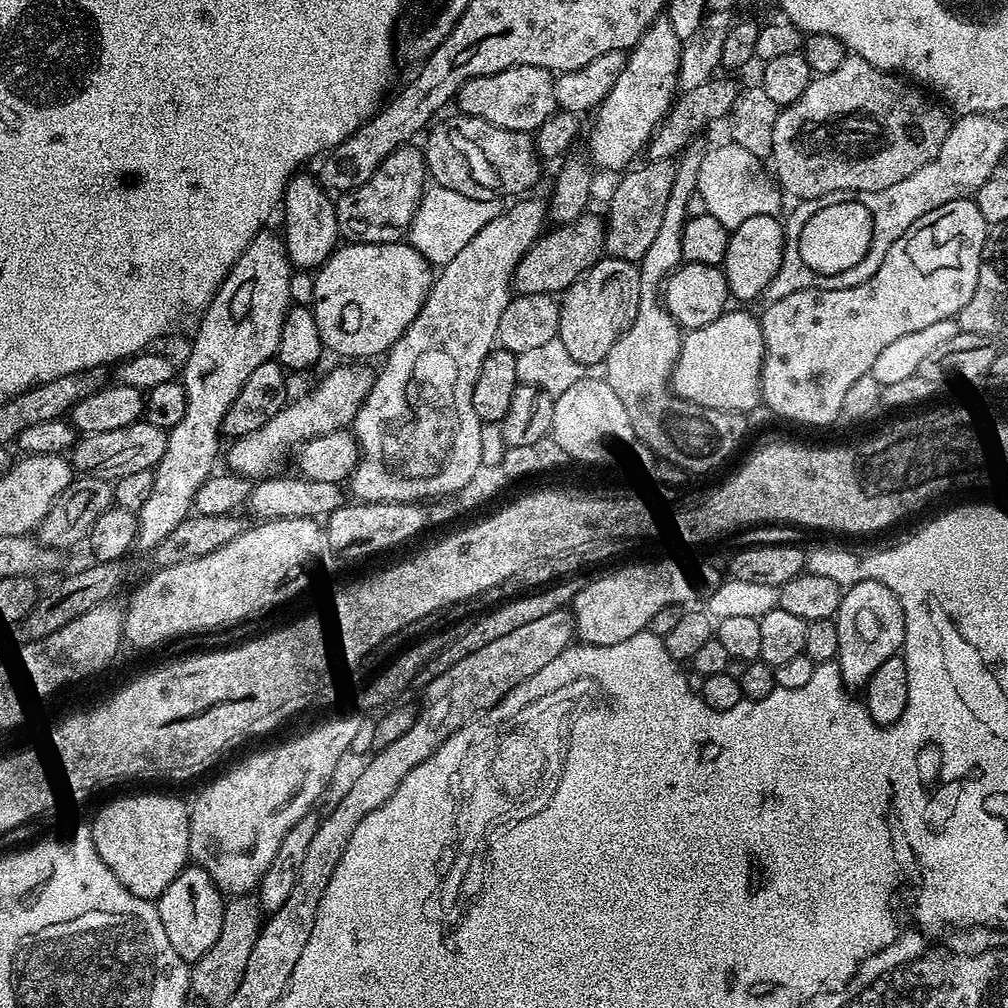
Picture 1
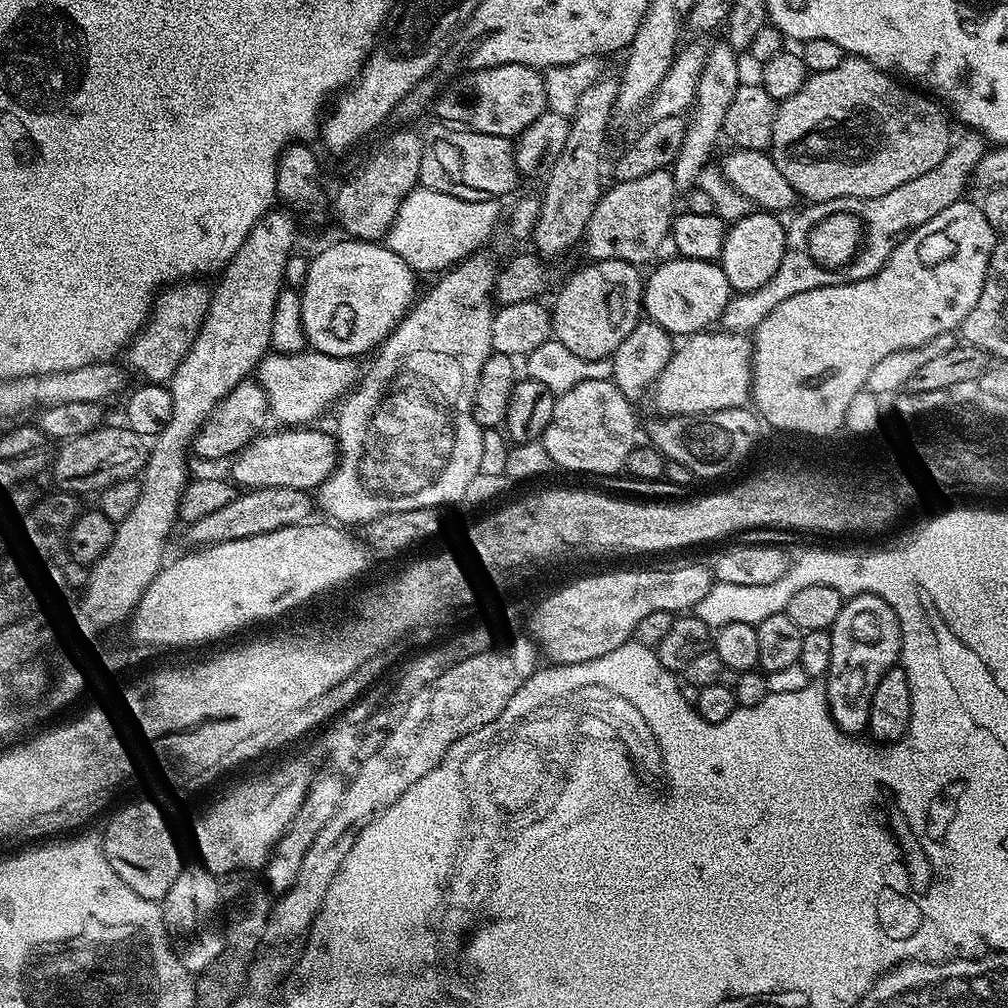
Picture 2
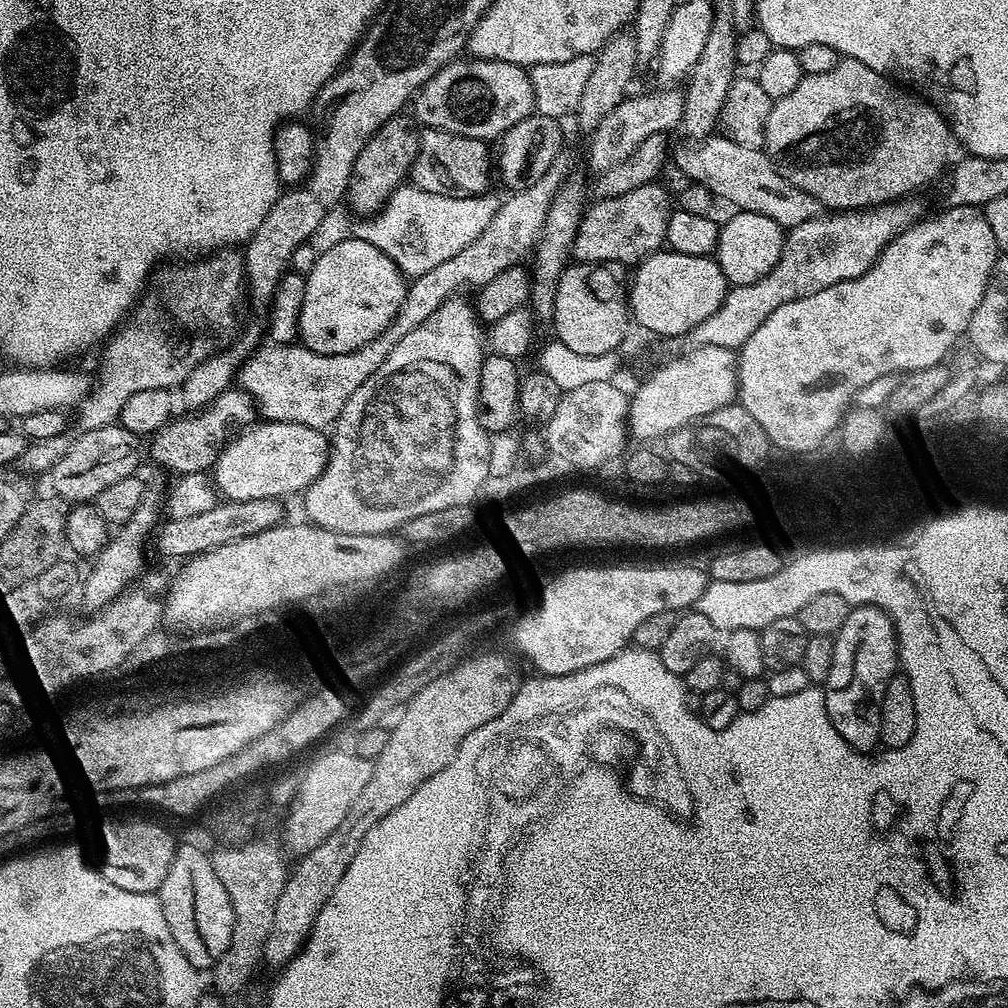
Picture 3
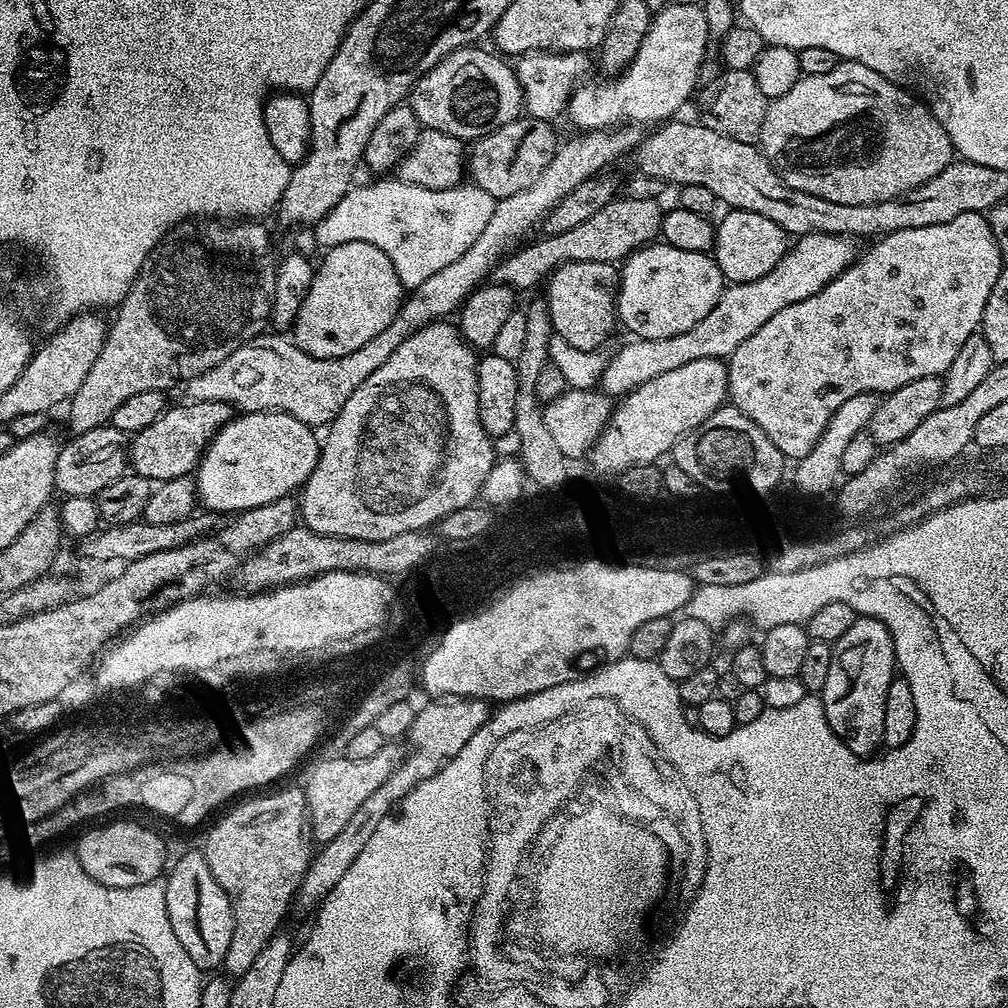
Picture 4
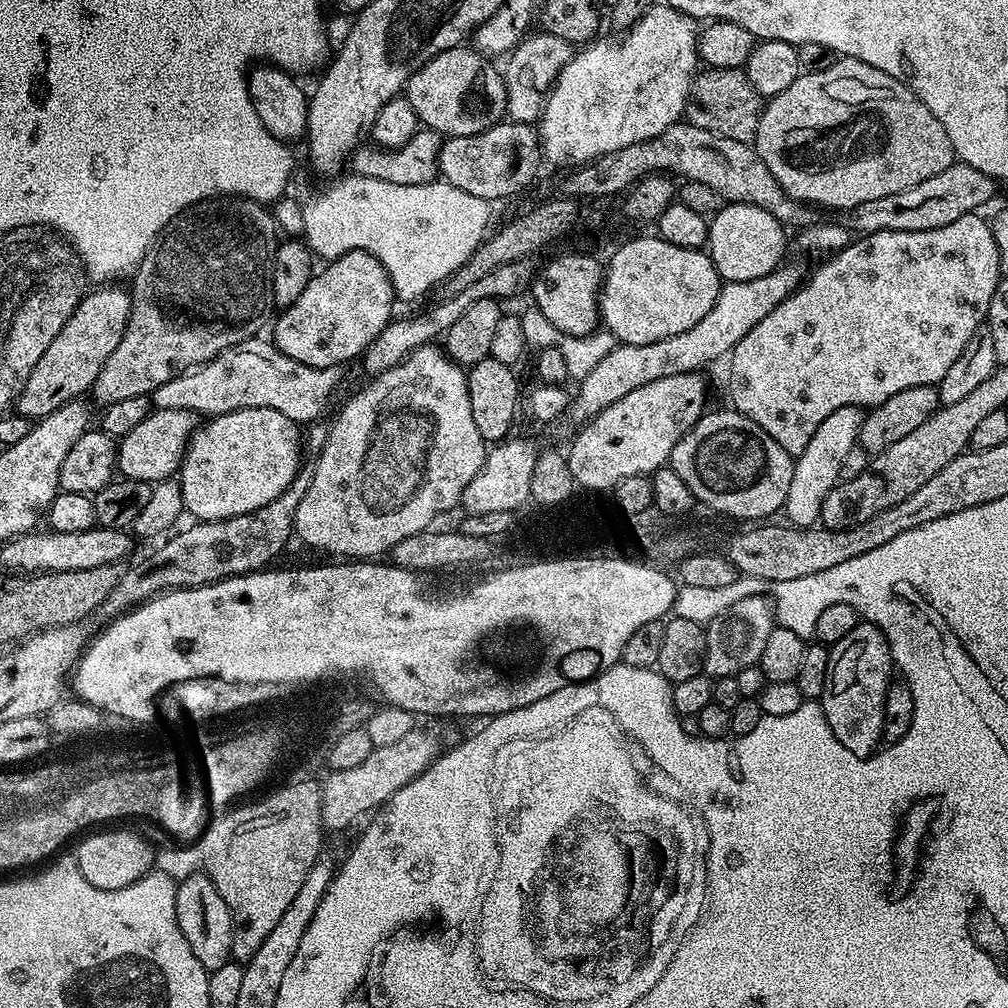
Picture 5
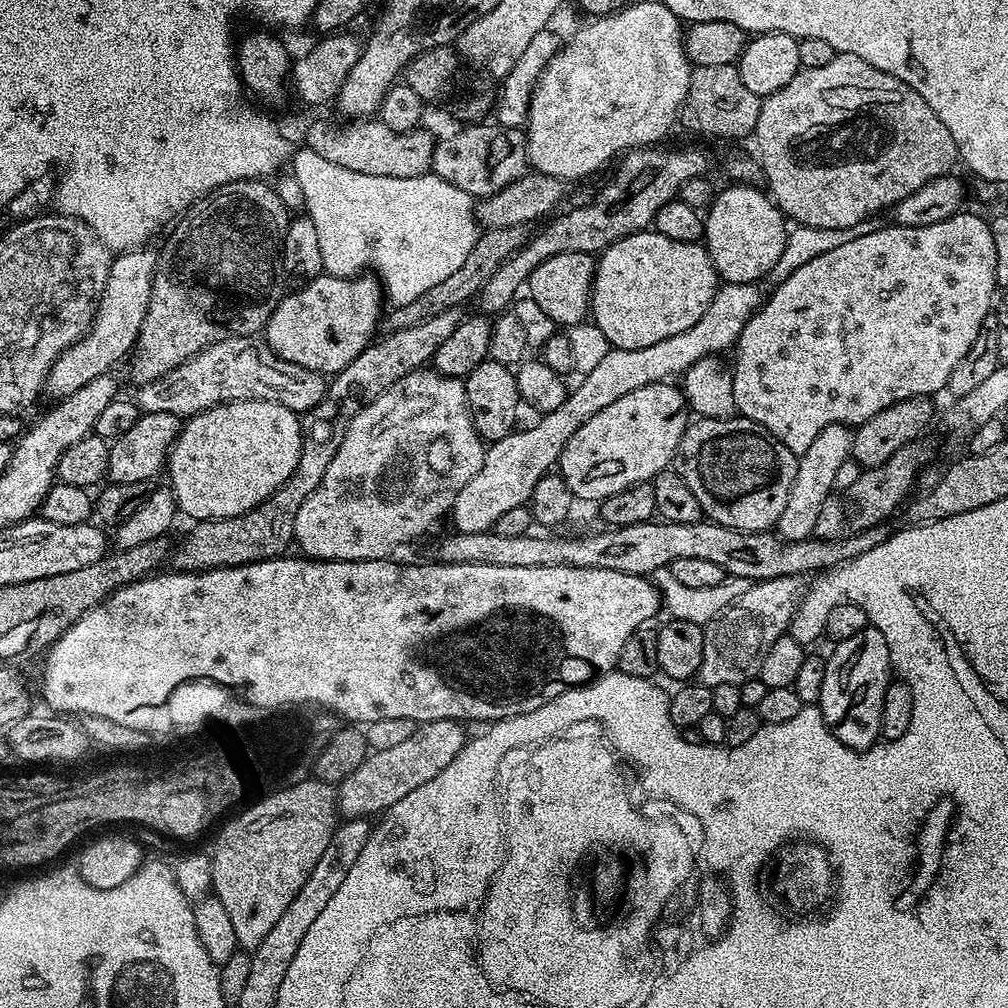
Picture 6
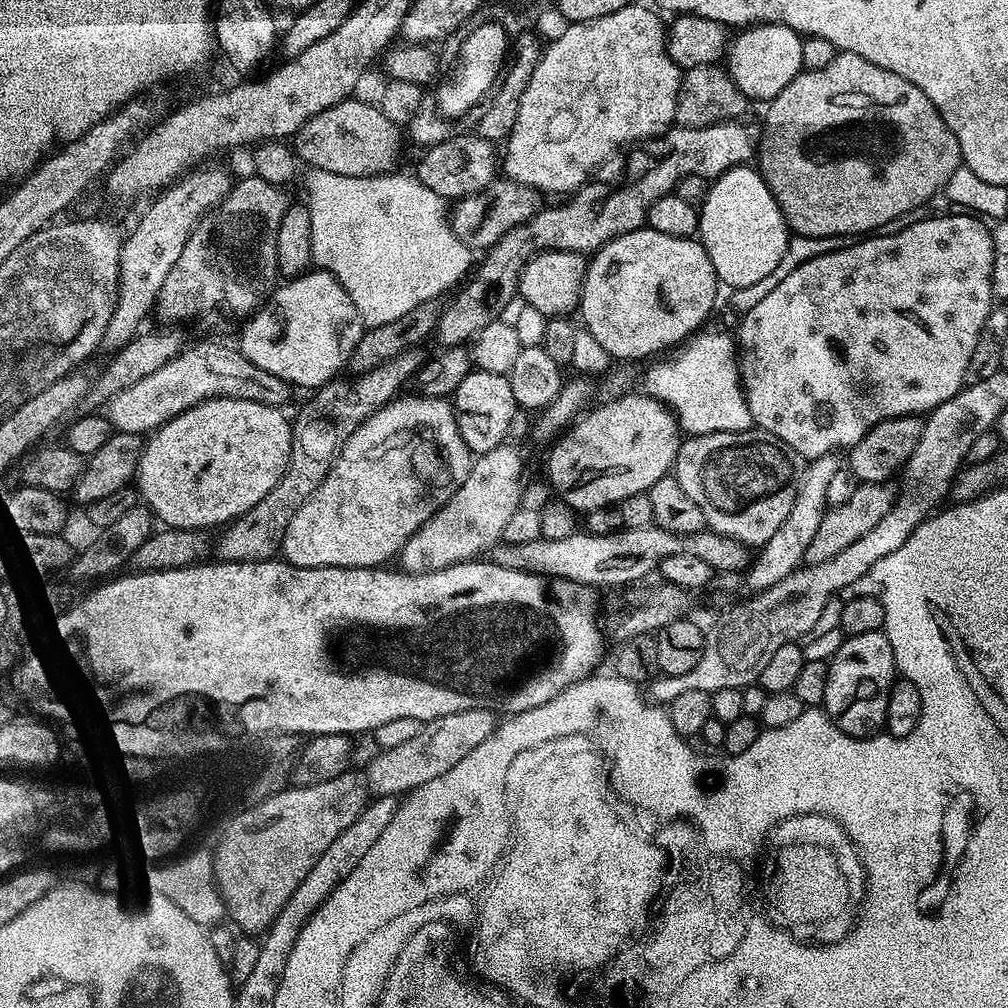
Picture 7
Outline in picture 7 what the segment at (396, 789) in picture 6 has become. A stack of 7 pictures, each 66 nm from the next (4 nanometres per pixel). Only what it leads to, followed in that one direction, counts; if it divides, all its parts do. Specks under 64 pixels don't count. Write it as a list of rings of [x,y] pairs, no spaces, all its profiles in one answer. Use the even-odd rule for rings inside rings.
[[[485,708],[478,710],[462,710],[458,714],[446,714],[437,720],[429,720],[421,723],[420,728],[413,736],[405,738],[401,744],[396,744],[393,748],[388,748],[385,752],[380,752],[368,764],[368,780],[376,787],[375,795],[380,798],[397,798],[403,797],[412,791],[413,788],[422,786],[426,782],[430,782],[433,778],[442,778],[442,774],[446,774],[446,770],[454,770],[454,766],[458,766],[462,762],[462,758],[466,758],[466,754],[470,754],[470,750],[488,743],[490,734],[495,730],[498,723],[498,716],[495,712],[488,712]]]

